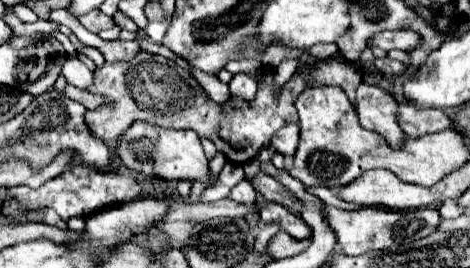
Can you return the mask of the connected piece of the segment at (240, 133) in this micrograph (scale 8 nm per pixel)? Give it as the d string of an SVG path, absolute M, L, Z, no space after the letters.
M141 50L135 58L127 62L105 62L101 68L95 70L93 84L87 90L109 98L109 102L101 104L95 110L89 110L85 114L85 122L93 136L109 144L113 144L121 134L125 134L129 126L133 126L133 122L137 120L149 122L159 128L169 128L169 130L191 128L199 136L213 140L217 150L223 152L231 162L243 164L255 158L261 148L267 148L271 136L279 128L283 128L285 124L297 122L295 100L303 88L321 86L321 84L337 84L345 90L349 100L355 104L355 88L363 80L361 70L357 66L341 64L337 60L327 60L315 66L313 76L305 74L305 68L307 66L303 66L301 72L297 72L283 86L279 100L275 100L271 94L271 76L275 70L265 66L257 96L251 102L231 98L223 104L215 104L205 98L205 92L199 88L195 78L189 76L183 68L179 68L175 62L163 60L159 56L153 56Z

